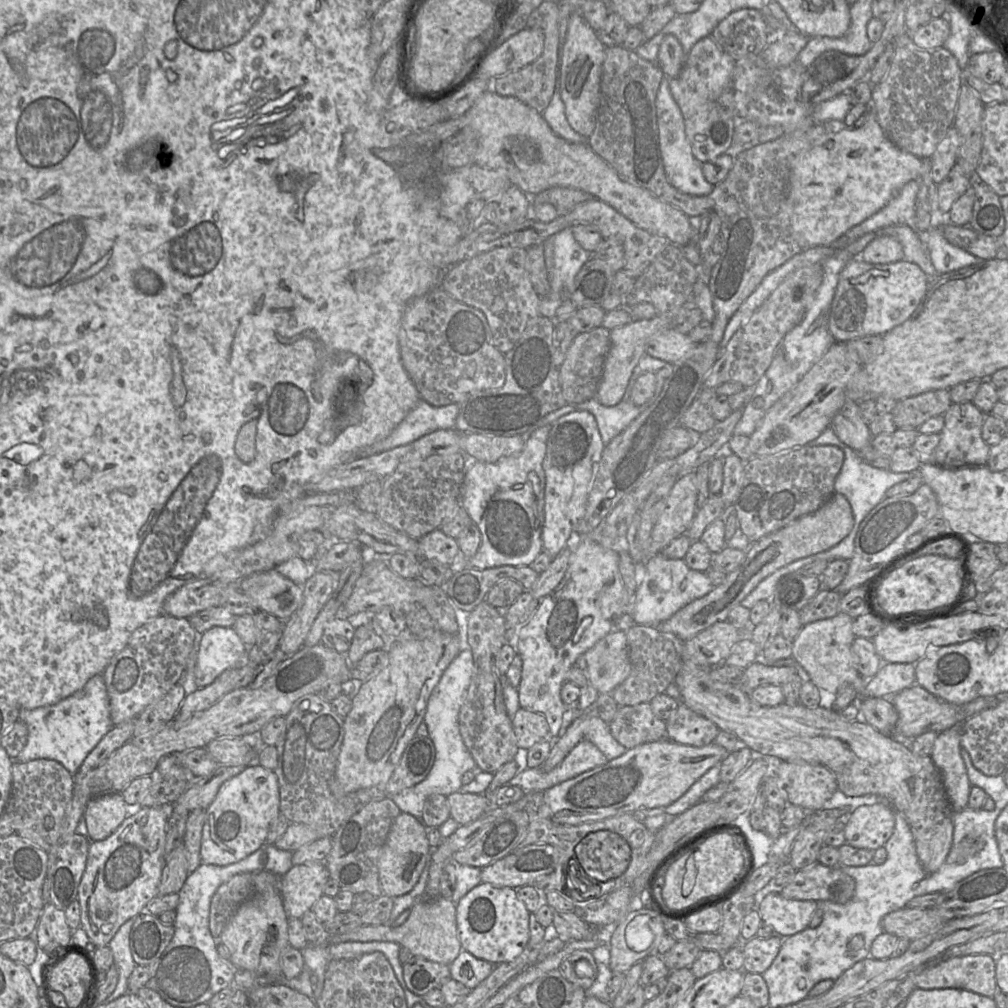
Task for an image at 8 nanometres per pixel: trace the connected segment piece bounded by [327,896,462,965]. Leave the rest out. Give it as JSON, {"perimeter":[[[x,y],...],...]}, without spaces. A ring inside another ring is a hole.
{"perimeter":[[[442,896],[433,899],[423,897],[414,903],[408,919],[401,926],[393,926],[392,922],[379,926],[362,925],[343,934],[328,935],[327,944],[371,941],[395,942],[408,949],[413,956],[450,965],[462,951],[457,934],[456,904]]]}

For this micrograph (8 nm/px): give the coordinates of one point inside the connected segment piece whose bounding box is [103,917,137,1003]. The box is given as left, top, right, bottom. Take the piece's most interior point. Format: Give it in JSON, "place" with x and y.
{"place":[120,944]}

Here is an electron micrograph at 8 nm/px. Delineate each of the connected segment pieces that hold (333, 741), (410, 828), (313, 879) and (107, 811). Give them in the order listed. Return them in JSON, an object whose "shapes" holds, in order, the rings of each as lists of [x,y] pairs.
{"shapes":[[[[308,694],[297,700],[290,712],[284,717],[285,728],[275,747],[278,752],[278,765],[274,772],[278,779],[280,794],[280,813],[290,823],[302,823],[313,828],[318,839],[331,837],[340,826],[358,812],[364,805],[385,798],[383,788],[364,788],[336,797],[330,790],[330,781],[334,777],[338,756],[344,739],[344,719],[332,708],[331,703],[321,699],[317,694]]],[[[401,812],[394,820],[378,857],[379,882],[383,895],[398,897],[412,890],[431,854],[425,825],[413,815]]],[[[312,862],[293,866],[279,878],[279,892],[283,908],[288,918],[300,919],[304,913],[311,910],[315,902],[324,895],[324,887],[330,879],[324,862]]],[[[108,793],[91,799],[84,811],[84,820],[90,841],[100,841],[109,837],[128,815],[141,809],[138,803],[129,805],[121,793]]]]}

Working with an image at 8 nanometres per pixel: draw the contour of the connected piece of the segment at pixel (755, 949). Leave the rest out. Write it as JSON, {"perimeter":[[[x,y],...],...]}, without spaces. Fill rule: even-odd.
{"perimeter":[[[777,935],[769,939],[752,938],[741,942],[744,955],[742,971],[762,975],[772,964],[779,953],[782,938]]]}

